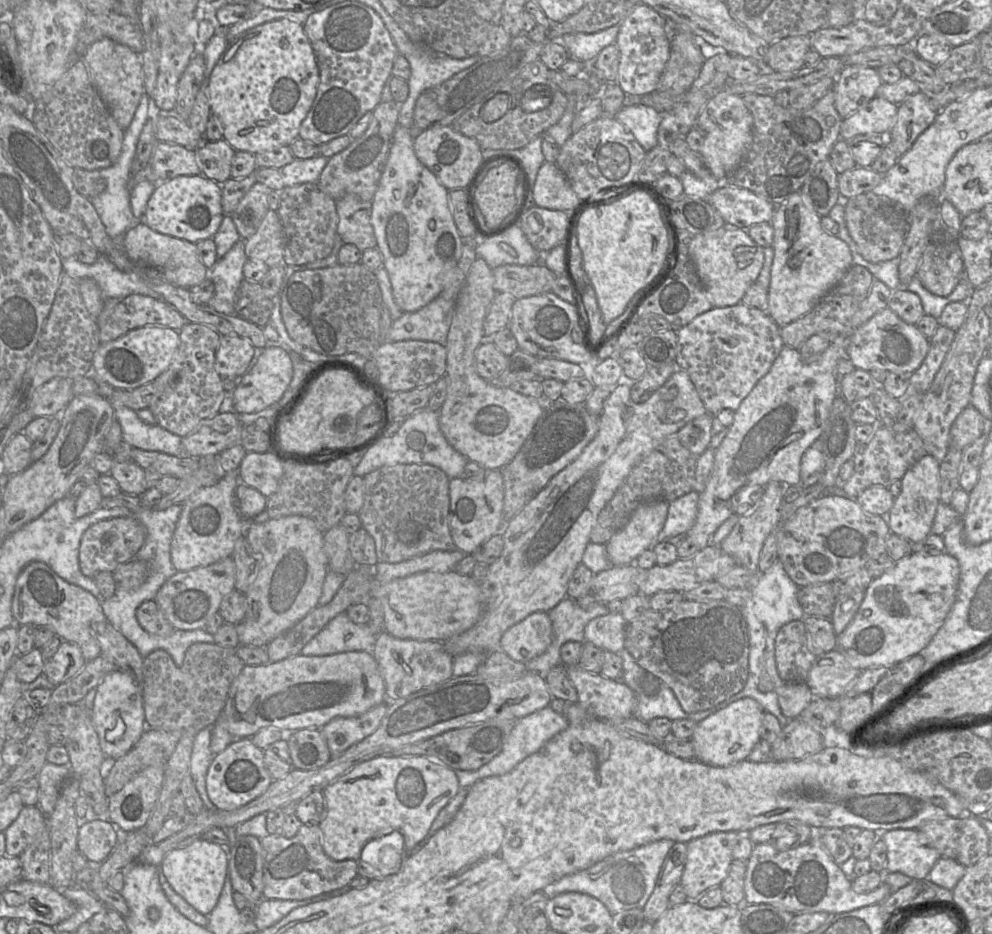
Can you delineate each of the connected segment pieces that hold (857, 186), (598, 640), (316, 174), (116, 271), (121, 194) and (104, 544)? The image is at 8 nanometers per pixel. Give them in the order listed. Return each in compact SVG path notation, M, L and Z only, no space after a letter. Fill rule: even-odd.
M854 167L838 174L839 193L849 200L857 195L872 191L882 180L882 175L870 168Z
M620 613L598 616L585 627L585 642L603 651L618 654L624 648L627 621Z
M317 155L308 159L295 159L292 163L280 168L285 187L303 183L317 183L329 158Z
M100 254L98 259L93 264L85 264L76 259L76 257L62 258L62 266L66 273L74 277L79 289L79 282L84 278L94 279L101 291L103 300L109 298L124 299L132 294L141 294L154 298L161 296L153 291L147 284L146 280L141 276L140 270L152 270L151 267L143 265L135 265L133 271L121 271L106 255Z
M144 94L137 106L134 117L125 130L124 139L122 144L122 152L115 164L108 168L98 170L86 170L82 168L76 168L76 175L82 179L103 178L107 182L106 189L96 197L89 199L94 205L97 213L99 214L101 221L103 222L107 234L114 239L121 239L123 235L132 227L138 225L138 218L136 218L132 212L130 204L130 191L134 186L133 177L131 175L131 165L135 159L136 146L141 134L141 131L149 118L155 118L159 115L161 110L157 107L155 100L152 96Z
M134 516L113 518L90 526L80 541L79 566L82 574L93 578L99 572L114 572L120 565L135 558L145 537L145 527Z

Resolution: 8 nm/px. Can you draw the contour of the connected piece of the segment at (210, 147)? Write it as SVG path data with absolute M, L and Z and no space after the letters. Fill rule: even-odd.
M224 139L204 141L195 149L201 175L222 184L231 178L231 162L236 150Z

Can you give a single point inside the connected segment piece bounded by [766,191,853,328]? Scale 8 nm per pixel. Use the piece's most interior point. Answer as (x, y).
(808, 262)

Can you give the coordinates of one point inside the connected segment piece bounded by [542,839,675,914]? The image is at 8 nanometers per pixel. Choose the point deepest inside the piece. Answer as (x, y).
(624, 880)

